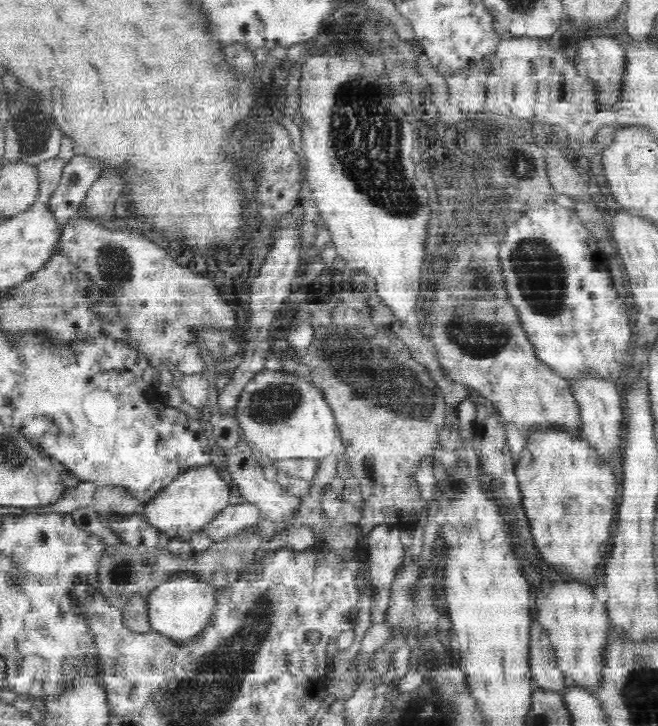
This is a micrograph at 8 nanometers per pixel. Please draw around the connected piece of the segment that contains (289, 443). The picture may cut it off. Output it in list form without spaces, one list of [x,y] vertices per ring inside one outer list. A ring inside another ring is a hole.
[[[262,372],[248,381],[238,394],[235,416],[242,442],[258,451],[263,458],[319,459],[340,448],[333,410],[310,378],[298,378],[289,372]]]

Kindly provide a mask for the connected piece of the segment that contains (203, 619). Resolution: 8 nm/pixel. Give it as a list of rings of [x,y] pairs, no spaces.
[[[180,571],[170,576],[148,593],[152,631],[165,634],[177,644],[197,637],[211,625],[217,612],[217,590],[217,586],[204,581],[191,571]]]

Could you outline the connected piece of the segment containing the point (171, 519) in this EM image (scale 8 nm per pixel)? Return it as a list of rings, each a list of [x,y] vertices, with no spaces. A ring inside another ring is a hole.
[[[216,463],[188,468],[144,508],[144,516],[165,538],[180,537],[189,541],[196,531],[202,530],[217,518],[228,505],[231,485],[222,478]]]

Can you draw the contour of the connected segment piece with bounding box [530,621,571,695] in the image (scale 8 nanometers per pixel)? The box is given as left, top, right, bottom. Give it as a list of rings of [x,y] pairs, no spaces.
[[[533,621],[530,633],[531,671],[536,689],[564,693],[570,688],[570,681],[557,665],[555,648],[549,632],[538,622]]]

